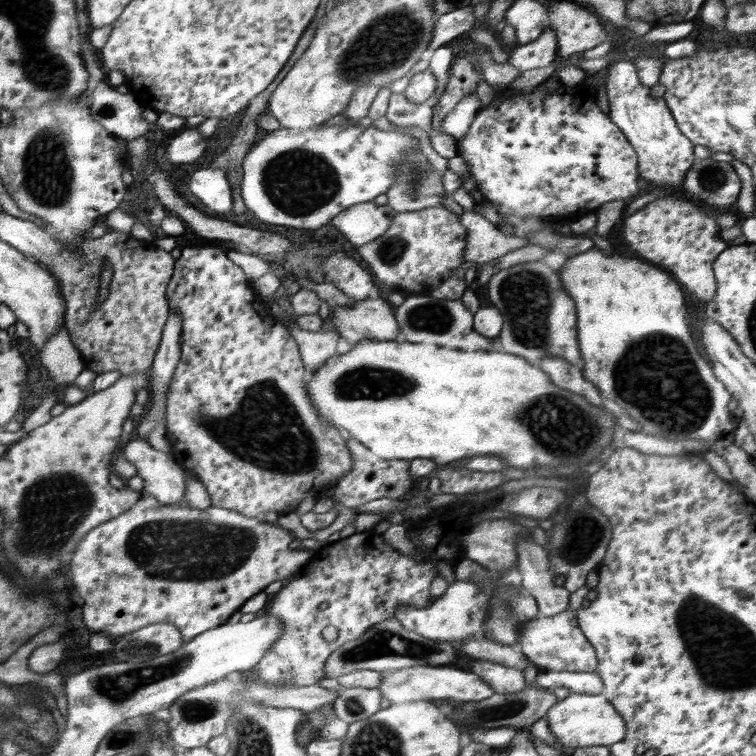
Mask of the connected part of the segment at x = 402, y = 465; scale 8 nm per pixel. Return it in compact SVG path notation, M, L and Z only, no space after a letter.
M347 437L347 439L347 448L349 448L353 461L352 470L340 478L333 500L337 500L342 506L352 508L384 497L399 501L399 498L410 492L414 478L410 476L410 463L408 461L405 459L386 461L374 455L356 438Z

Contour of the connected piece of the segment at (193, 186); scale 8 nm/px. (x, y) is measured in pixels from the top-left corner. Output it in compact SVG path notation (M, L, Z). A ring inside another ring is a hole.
M208 166L194 172L188 188L196 196L193 201L197 205L204 203L208 215L226 217L232 213L233 203L229 184L222 168Z

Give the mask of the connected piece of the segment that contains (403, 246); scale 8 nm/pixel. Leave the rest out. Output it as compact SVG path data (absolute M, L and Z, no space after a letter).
M436 205L417 211L397 213L386 232L376 240L356 246L362 260L370 266L374 278L393 291L410 295L424 294L438 288L464 262L466 228L457 214Z

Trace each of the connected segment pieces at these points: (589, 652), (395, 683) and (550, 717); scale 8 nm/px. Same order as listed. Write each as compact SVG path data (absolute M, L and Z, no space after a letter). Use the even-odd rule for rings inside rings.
M585 584L576 592L570 594L570 604L568 610L556 614L556 616L536 617L534 620L528 620L520 628L520 640L517 646L534 665L542 670L562 672L596 672L597 659L594 647L588 638L582 634L578 626L576 611L582 607L582 602L589 592Z
M416 666L402 668L385 673L378 685L380 694L391 704L402 704L402 702L431 701L441 702L450 698L454 701L480 702L494 694L490 684L478 678L472 671L458 670L449 666Z
M571 692L548 709L543 722L563 747L586 748L586 746L610 746L620 742L625 735L624 720L601 693L586 694Z

